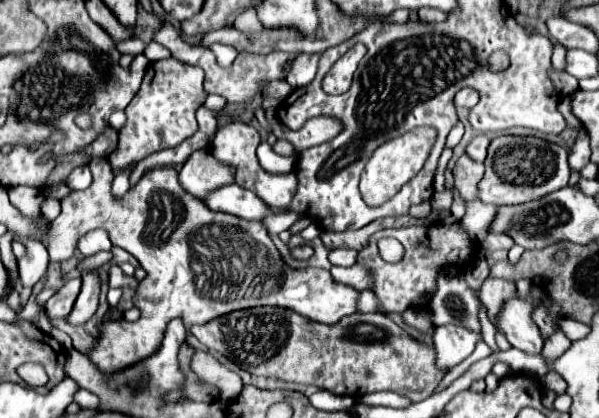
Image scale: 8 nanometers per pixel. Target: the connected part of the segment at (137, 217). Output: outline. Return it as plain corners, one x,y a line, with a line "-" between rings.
105,157
93,159
89,163
93,173
93,183
85,191
75,191
69,197
61,201
61,213
51,223
49,231
49,257
51,261
65,261
73,255
75,245
81,235
85,235
91,229
103,227
109,231
111,243
117,247
123,247
129,251
141,267
147,271
147,277
139,283
135,293
135,305
141,311
141,319
129,322
125,319
117,321
105,321
99,325
99,339
93,343
89,351
89,361
99,371
113,373
129,367
129,363
135,363
137,359
147,359
161,347
161,339
165,335
165,327
173,317
183,317
187,327
207,323
215,317
227,315
235,309
249,309
259,305
277,305
293,309
313,321
335,325
341,317
357,313
357,291
349,285
337,283
329,271
305,267
305,269
291,269
281,261
281,255
271,241
267,229
261,223
237,219
229,213
217,213
205,207
203,201
199,201
195,195
189,195
177,177
177,171
173,167
157,167
149,169
137,185
133,185
123,197
115,197
111,193
113,183
113,171

